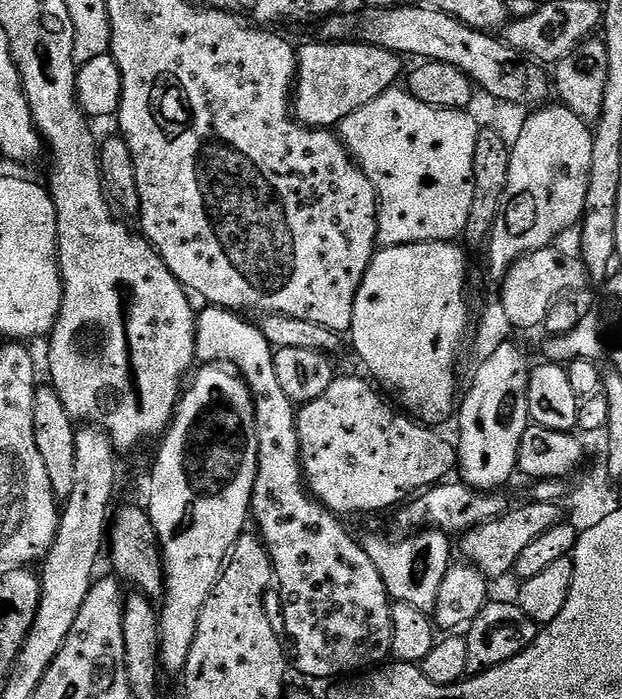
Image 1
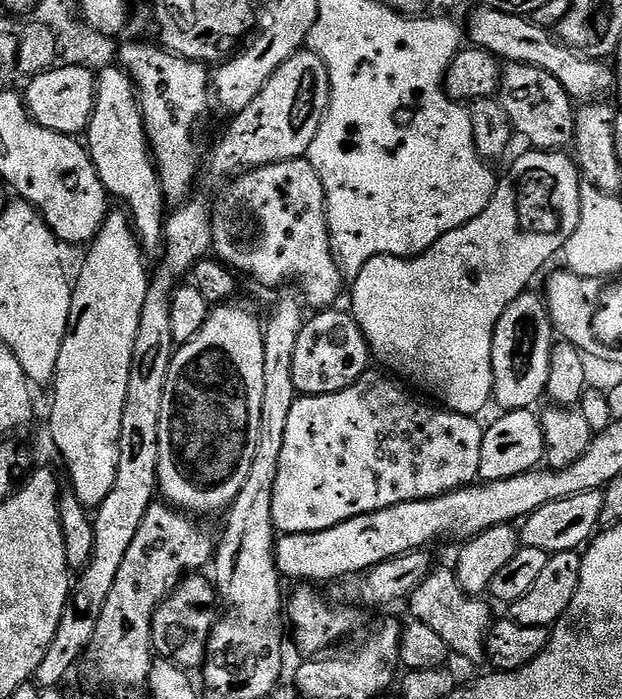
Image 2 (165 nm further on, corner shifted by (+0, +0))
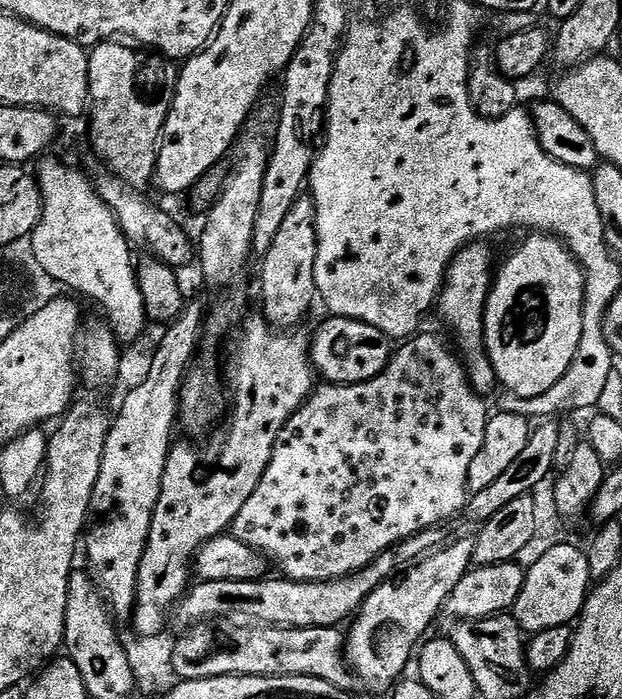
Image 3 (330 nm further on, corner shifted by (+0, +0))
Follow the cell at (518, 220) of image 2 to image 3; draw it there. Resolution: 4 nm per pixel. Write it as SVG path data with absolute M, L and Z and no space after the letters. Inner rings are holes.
M484 242L469 244L452 259L448 265L448 275L444 277L444 287L440 289L438 297L438 312L440 308L445 326L456 339L455 347L461 353L469 352L468 360L466 356L468 383L477 394L489 394L488 392L498 388L496 371L488 361L488 353L484 347L484 311L488 305L488 295L492 293L494 279L492 252L486 245Z

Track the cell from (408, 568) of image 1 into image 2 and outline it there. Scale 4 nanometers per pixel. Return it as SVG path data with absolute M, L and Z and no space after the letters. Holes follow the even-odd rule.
M433 567L428 577L421 582L410 597L412 603L411 619L426 622L446 642L449 653L465 656L468 660L485 659L484 643L488 637L488 629L494 623L494 615L488 609L487 599L471 596L462 590L455 571L451 567Z

